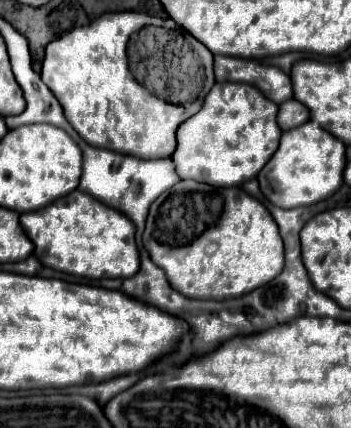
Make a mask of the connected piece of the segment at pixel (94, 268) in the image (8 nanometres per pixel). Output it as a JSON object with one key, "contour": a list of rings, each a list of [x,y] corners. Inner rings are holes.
{"contour":[[[79,189],[45,209],[23,213],[21,225],[35,245],[35,257],[55,271],[87,279],[131,277],[139,271],[135,225],[131,219]],[[91,241],[107,241],[107,245],[91,245]]]}

